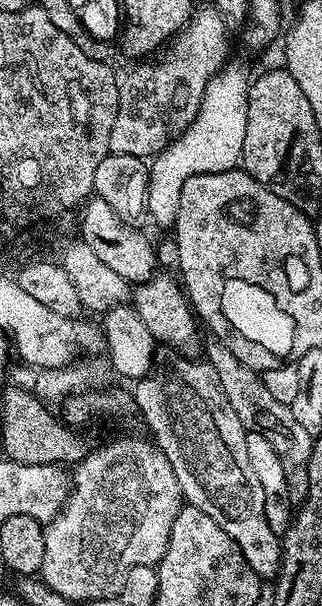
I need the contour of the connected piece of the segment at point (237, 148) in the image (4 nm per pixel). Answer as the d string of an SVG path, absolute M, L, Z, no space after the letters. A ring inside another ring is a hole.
M224 65L207 83L203 99L194 108L191 124L184 126L149 163L149 201L147 213L150 222L159 227L174 228L177 201L181 188L189 177L201 173L233 171L240 166L245 145L245 125L249 113L249 75L239 67Z

